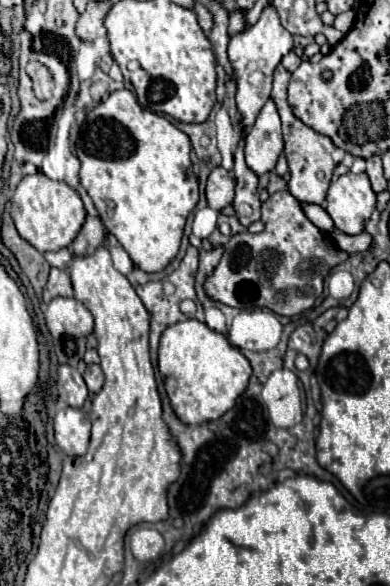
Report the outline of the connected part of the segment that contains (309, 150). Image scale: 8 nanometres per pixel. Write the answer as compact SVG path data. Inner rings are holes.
M293 51L287 53L287 57L283 57L283 61L277 65L275 69L275 79L273 79L273 91L271 91L271 99L275 101L275 107L279 111L281 123L283 123L283 139L285 139L285 153L289 159L289 173L291 179L287 181L287 191L299 201L299 203L311 203L311 205L321 205L325 201L325 193L327 187L331 183L333 177L333 161L331 161L331 151L335 149L333 141L327 135L321 135L317 131L313 131L311 127L303 125L303 121L299 121L287 101L287 85L291 79L291 71L295 71L301 63L301 57L297 57Z

